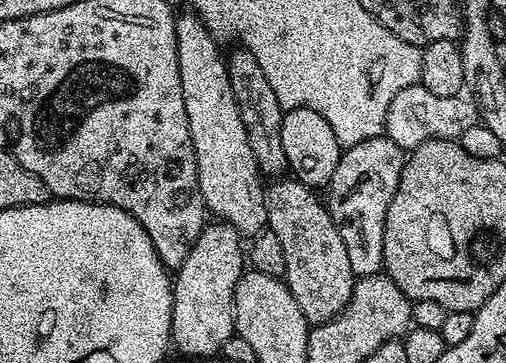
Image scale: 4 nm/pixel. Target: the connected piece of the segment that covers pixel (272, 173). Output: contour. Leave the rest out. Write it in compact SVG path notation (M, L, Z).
M240 46L234 49L234 52L227 56L231 90L235 94L235 106L239 106L239 118L243 118L243 126L247 130L251 154L255 154L257 169L262 177L280 177L289 166L287 154L283 154L283 138L279 138L285 112L279 98L275 98L275 90L271 90L271 82L267 82L267 74L263 74L263 66L255 62L255 54Z

